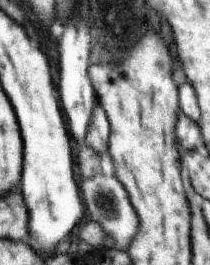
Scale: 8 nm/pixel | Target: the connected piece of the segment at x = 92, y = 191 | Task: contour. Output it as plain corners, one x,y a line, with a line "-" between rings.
97,174
95,177
81,180
81,194
84,197
85,217
93,223
97,223
106,237
111,239
112,249
127,249
129,241
133,239
135,231
137,231
137,217
127,201
128,195
125,193
124,187
117,181
115,175
107,177
107,175

